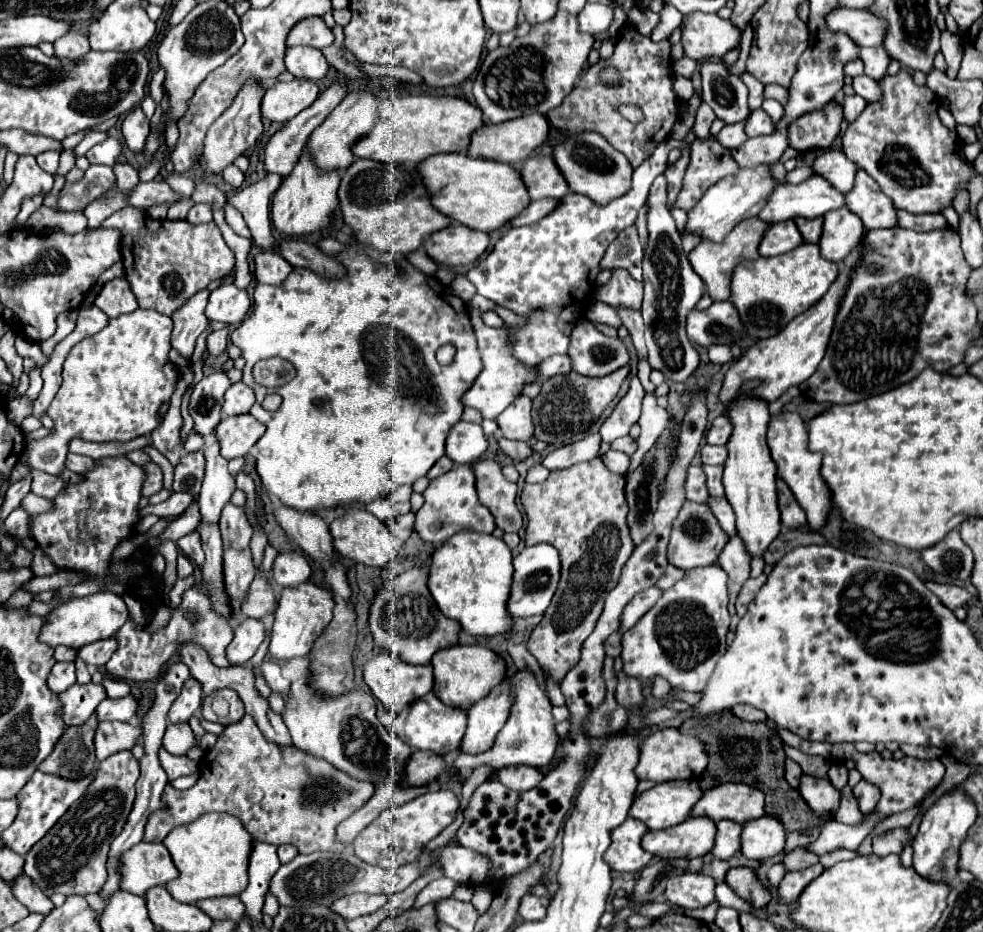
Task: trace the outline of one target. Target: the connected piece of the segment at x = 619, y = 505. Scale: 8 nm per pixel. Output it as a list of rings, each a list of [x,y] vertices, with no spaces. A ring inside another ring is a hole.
[[[593,458],[593,460],[589,460],[589,462],[579,462],[579,464],[575,464],[575,466],[569,466],[569,468],[563,468],[563,470],[553,470],[553,472],[561,472],[561,474],[559,474],[559,476],[551,476],[551,474],[549,474],[549,478],[547,478],[545,482],[541,482],[543,486],[541,486],[541,484],[525,484],[525,486],[523,486],[523,492],[521,492],[521,504],[523,504],[523,510],[525,510],[525,514],[527,514],[525,546],[533,546],[533,544],[545,542],[545,544],[555,546],[555,548],[559,550],[559,556],[561,556],[561,582],[559,582],[559,588],[557,588],[557,592],[555,592],[555,598],[551,600],[551,606],[549,606],[547,612],[543,614],[543,620],[535,626],[535,630],[531,632],[531,638],[529,638],[529,642],[527,642],[527,648],[529,648],[529,652],[539,660],[541,670],[547,672],[547,674],[551,674],[557,682],[561,682],[561,678],[579,662],[581,644],[585,642],[585,638],[587,638],[587,636],[591,634],[591,630],[595,628],[595,618],[599,618],[599,610],[603,610],[603,598],[611,592],[611,588],[615,588],[615,582],[619,582],[619,574],[621,574],[621,570],[623,570],[627,558],[631,556],[631,550],[635,548],[635,544],[633,544],[633,540],[631,540],[631,536],[629,536],[629,526],[627,526],[627,510],[629,510],[629,508],[627,508],[627,500],[625,500],[625,478],[623,478],[623,476],[619,476],[619,474],[607,470],[605,464],[601,462],[601,458]],[[565,482],[571,484],[571,492],[569,492],[569,498],[567,498],[567,500],[563,498],[563,496],[565,496],[565,490],[557,486],[557,484],[565,484]]]

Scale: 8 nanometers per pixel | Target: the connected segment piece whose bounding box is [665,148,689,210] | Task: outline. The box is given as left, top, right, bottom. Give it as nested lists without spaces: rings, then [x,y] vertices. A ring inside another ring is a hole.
[[[683,148],[681,150],[683,156],[677,160],[675,166],[667,168],[665,170],[665,178],[668,182],[668,192],[667,192],[667,208],[672,209],[679,192],[681,192],[681,186],[683,186],[683,174],[685,174],[685,168],[689,164],[689,148]]]

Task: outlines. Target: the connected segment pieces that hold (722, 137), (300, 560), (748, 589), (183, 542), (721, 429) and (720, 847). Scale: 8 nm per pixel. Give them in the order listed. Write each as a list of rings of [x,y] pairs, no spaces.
[[[746,120],[733,125],[724,126],[721,132],[716,136],[719,143],[730,149],[741,146],[748,139],[744,131],[745,122]]]
[[[297,552],[279,554],[273,564],[273,582],[283,588],[299,586],[301,582],[307,582],[311,576],[311,566],[305,560],[305,556]]]
[[[761,574],[761,576],[757,576],[757,578],[749,578],[749,580],[743,584],[741,592],[737,594],[737,602],[735,602],[735,608],[737,608],[737,614],[739,614],[739,616],[743,616],[743,614],[747,612],[749,602],[753,600],[755,592],[761,590],[761,586],[763,586],[765,580],[767,580],[767,576]]]
[[[189,532],[185,536],[181,536],[177,540],[177,546],[179,550],[183,550],[183,554],[197,566],[203,566],[205,562],[205,554],[203,554],[203,548],[199,546],[199,536],[195,532]]]
[[[719,416],[713,420],[711,428],[705,434],[707,444],[727,444],[727,438],[731,436],[731,422],[725,416]]]
[[[717,822],[717,836],[715,836],[715,848],[713,848],[713,856],[719,860],[729,860],[731,856],[735,856],[741,848],[739,836],[741,836],[743,826],[739,826],[737,822]]]

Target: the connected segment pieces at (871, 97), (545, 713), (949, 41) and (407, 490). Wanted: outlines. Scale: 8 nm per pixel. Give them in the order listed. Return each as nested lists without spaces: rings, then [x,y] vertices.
[[[855,76],[853,78],[853,90],[861,98],[865,98],[867,102],[877,102],[879,94],[881,94],[879,84],[873,78],[867,78],[867,76]]]
[[[515,670],[509,676],[513,706],[507,724],[503,726],[501,734],[495,740],[495,746],[487,754],[459,754],[457,751],[448,752],[443,755],[448,766],[455,768],[477,768],[479,764],[491,764],[495,768],[503,768],[509,764],[527,764],[535,768],[549,766],[555,760],[555,748],[559,742],[559,736],[555,732],[555,720],[551,714],[551,702],[547,694],[541,690],[537,676],[531,670]]]
[[[943,32],[941,34],[941,52],[943,52],[945,62],[947,62],[945,74],[949,78],[955,78],[959,70],[959,64],[961,64],[961,58],[963,58],[963,42],[961,42],[961,38],[951,34],[951,32]]]
[[[401,486],[401,488],[395,488],[393,492],[389,492],[387,494],[387,498],[389,500],[393,500],[393,502],[409,502],[409,498],[411,498],[411,486]]]

